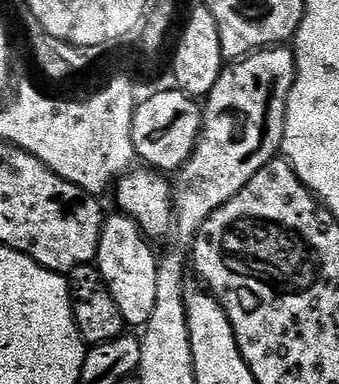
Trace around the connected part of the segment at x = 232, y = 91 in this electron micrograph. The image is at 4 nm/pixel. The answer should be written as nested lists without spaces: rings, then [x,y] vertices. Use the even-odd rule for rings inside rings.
[[[288,45],[270,46],[256,54],[230,61],[215,80],[215,88],[207,96],[201,120],[201,135],[197,138],[197,147],[191,152],[185,165],[175,178],[172,191],[175,211],[175,230],[186,240],[192,239],[201,226],[223,204],[232,200],[268,162],[274,161],[281,150],[281,141],[285,138],[285,113],[287,99],[293,87],[293,78],[297,75],[297,56]]]

